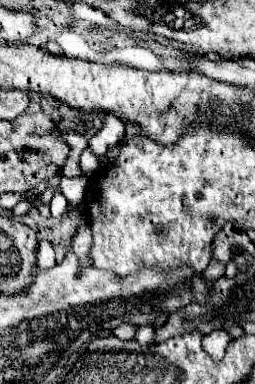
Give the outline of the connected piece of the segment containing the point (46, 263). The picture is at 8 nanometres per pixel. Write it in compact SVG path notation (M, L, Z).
M49 241L39 243L37 263L39 263L39 269L49 269L55 265L55 251L53 251L53 245Z

